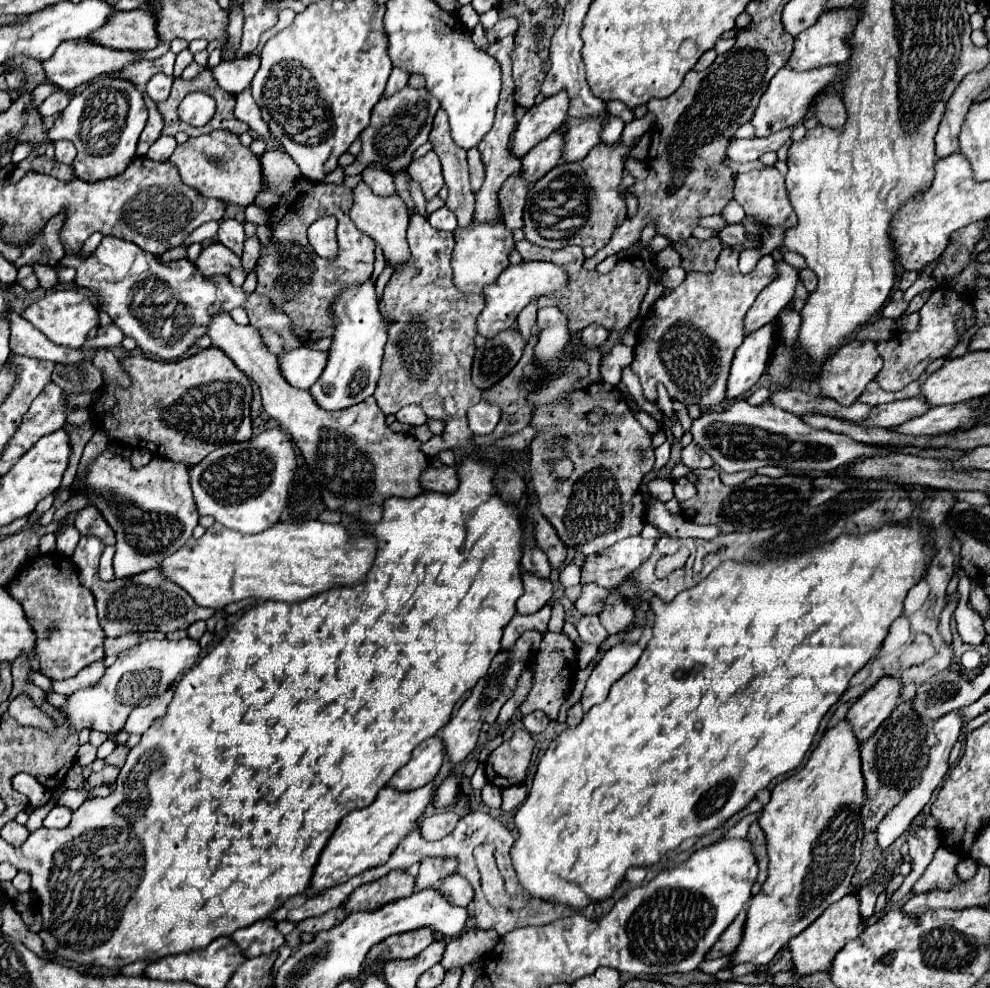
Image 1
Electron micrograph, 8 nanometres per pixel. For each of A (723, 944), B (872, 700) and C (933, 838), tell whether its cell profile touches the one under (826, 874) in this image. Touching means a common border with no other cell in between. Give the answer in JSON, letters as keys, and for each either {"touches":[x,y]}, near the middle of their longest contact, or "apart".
{"A":{"touches":[742,932]},"B":{"touches":[852,731]},"C":"apart"}

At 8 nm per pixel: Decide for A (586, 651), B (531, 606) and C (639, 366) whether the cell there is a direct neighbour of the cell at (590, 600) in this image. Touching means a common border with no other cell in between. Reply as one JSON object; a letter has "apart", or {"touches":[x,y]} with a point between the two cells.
{"A":"apart","B":"apart","C":"apart"}

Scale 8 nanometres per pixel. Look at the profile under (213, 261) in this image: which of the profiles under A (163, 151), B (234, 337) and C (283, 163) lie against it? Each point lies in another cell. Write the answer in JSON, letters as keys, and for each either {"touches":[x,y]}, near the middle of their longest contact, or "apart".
{"A":"apart","B":"apart","C":"apart"}

